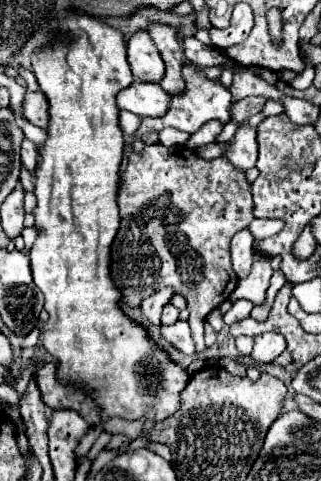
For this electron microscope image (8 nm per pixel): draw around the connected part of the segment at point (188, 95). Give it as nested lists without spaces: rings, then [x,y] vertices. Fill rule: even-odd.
[[[186,63],[184,69],[182,69],[182,75],[184,75],[184,81],[186,81],[186,91],[178,97],[172,97],[170,101],[170,109],[164,117],[160,119],[142,119],[142,125],[136,133],[136,137],[156,129],[164,129],[164,127],[174,127],[178,131],[184,131],[184,133],[196,133],[204,123],[216,119],[220,121],[222,125],[226,125],[230,121],[230,105],[232,105],[232,95],[230,91],[220,83],[220,81],[210,81],[206,79],[192,63]]]

